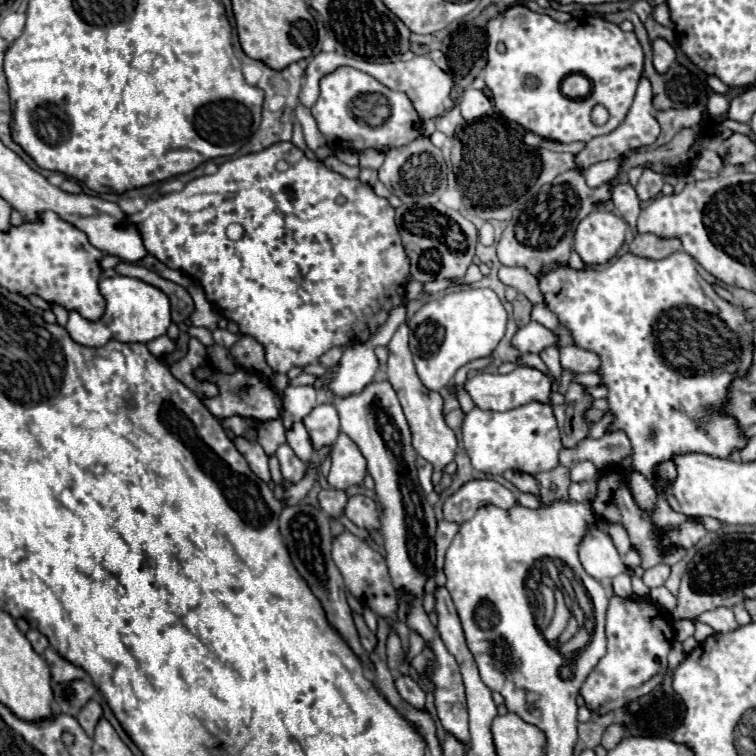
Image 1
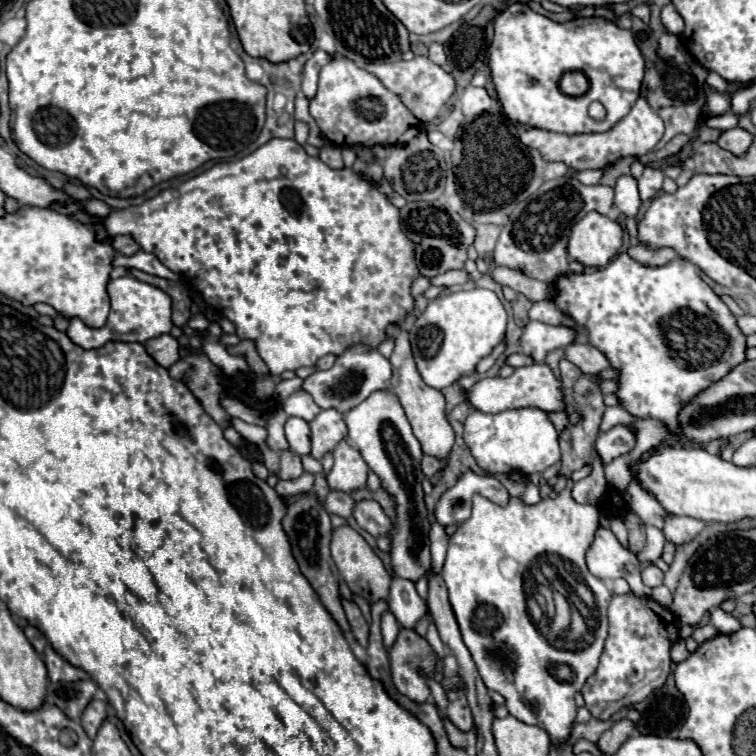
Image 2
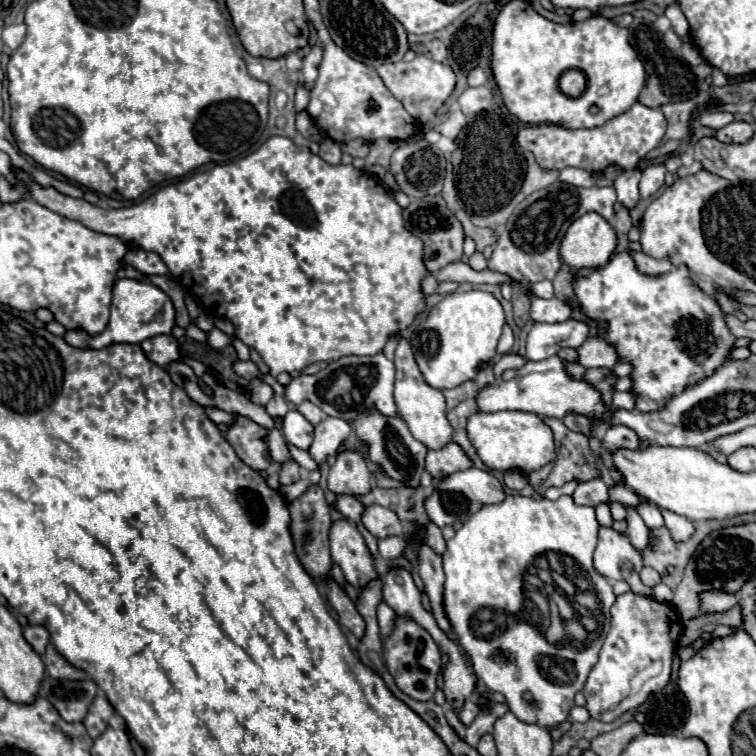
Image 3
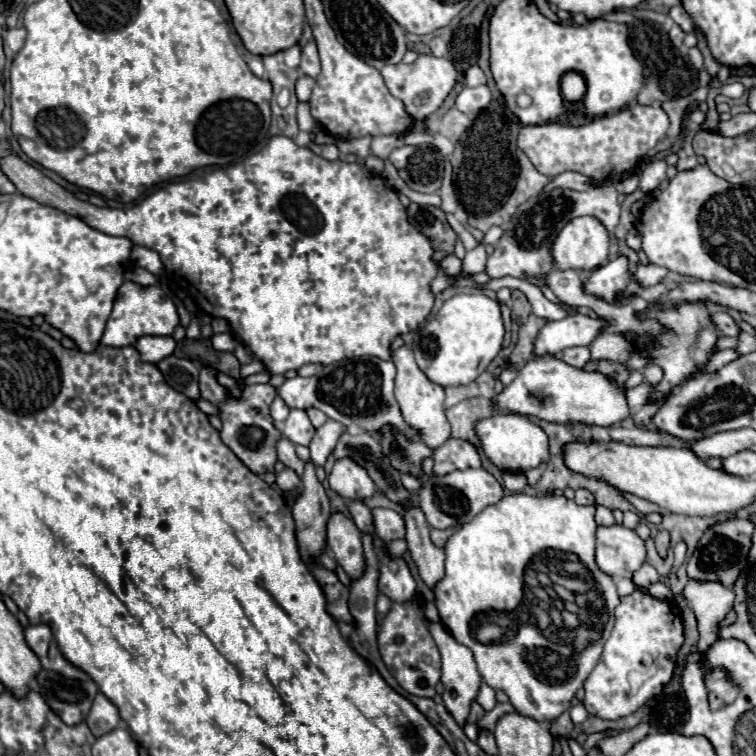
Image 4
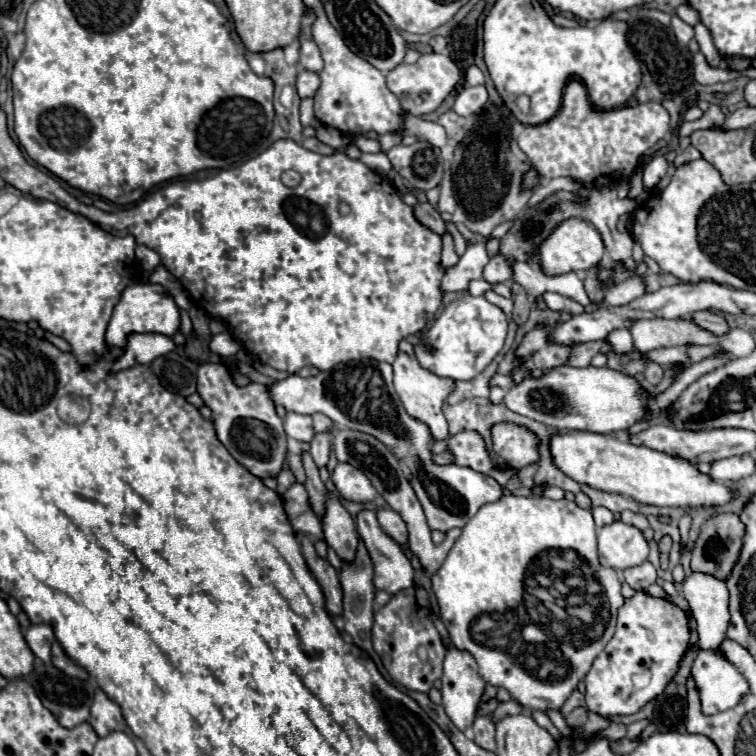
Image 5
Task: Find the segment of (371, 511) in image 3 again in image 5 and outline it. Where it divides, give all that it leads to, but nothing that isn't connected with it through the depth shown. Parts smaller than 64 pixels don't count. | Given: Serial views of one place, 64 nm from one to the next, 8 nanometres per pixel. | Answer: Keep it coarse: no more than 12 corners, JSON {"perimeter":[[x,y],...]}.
{"perimeter":[[392,508],[376,512],[378,524],[398,544],[408,542],[408,530]]}

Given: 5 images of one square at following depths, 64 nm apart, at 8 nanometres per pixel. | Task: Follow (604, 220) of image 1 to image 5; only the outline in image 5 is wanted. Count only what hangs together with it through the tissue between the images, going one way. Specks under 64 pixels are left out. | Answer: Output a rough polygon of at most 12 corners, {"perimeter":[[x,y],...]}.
{"perimeter":[[586,220],[562,222],[532,264],[546,274],[590,270],[604,256]]}

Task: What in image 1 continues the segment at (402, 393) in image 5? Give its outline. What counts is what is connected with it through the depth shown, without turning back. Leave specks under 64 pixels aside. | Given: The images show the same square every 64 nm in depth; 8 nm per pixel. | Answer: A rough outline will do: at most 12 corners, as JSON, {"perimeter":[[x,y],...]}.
{"perimeter":[[408,326],[388,348],[386,376],[400,400],[412,448],[440,484],[456,436],[442,396],[424,392],[408,348]]}

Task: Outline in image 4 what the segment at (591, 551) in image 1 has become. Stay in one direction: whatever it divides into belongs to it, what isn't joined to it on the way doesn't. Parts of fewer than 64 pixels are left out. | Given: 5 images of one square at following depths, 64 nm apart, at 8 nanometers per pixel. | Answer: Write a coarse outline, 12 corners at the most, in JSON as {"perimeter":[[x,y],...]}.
{"perimeter":[[600,526],[598,568],[632,578],[646,548],[634,530]]}

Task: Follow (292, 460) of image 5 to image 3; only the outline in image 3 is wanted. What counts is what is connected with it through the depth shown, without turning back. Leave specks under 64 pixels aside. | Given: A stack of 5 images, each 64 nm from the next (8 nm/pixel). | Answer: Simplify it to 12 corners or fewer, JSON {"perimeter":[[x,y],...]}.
{"perimeter":[[284,440],[268,442],[270,456],[276,462],[290,458]]}

